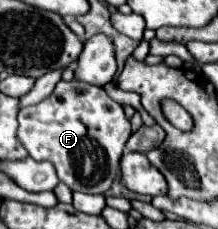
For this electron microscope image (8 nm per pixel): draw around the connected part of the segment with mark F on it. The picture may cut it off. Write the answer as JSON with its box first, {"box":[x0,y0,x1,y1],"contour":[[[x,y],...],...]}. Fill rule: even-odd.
{"box":[18,80,132,194],"contour":[[[80,80],[58,82],[54,92],[40,104],[26,106],[18,114],[18,138],[34,160],[50,160],[64,182],[74,192],[104,194],[112,188],[124,144],[132,134],[124,110],[104,88]]]}

